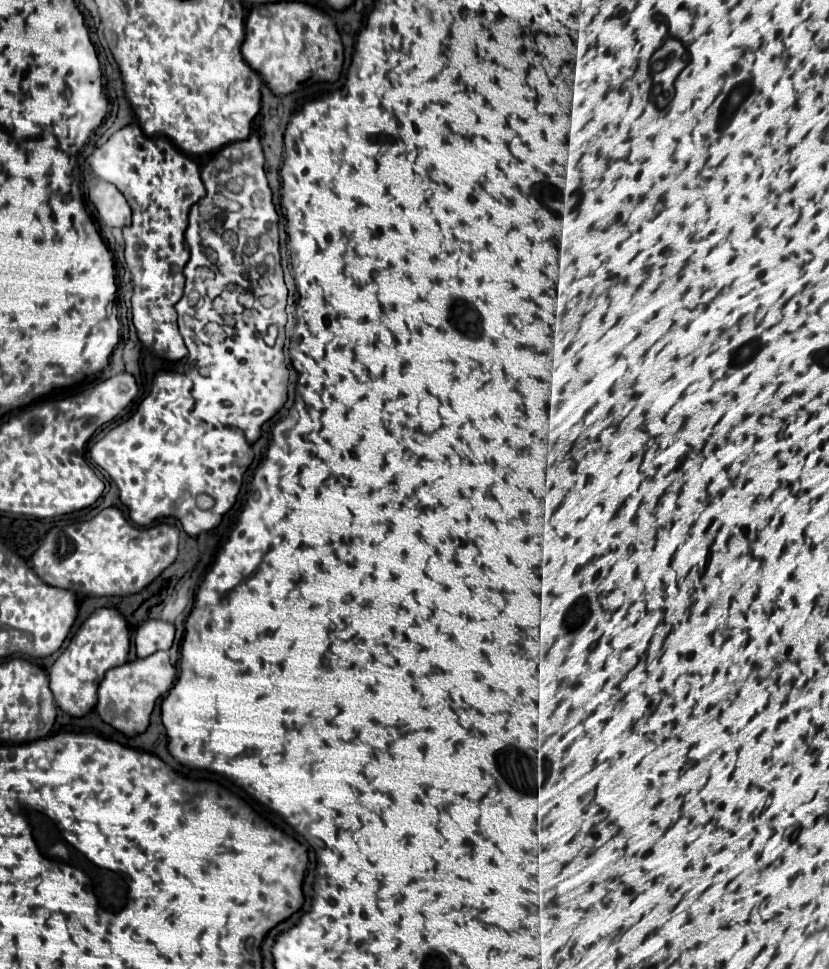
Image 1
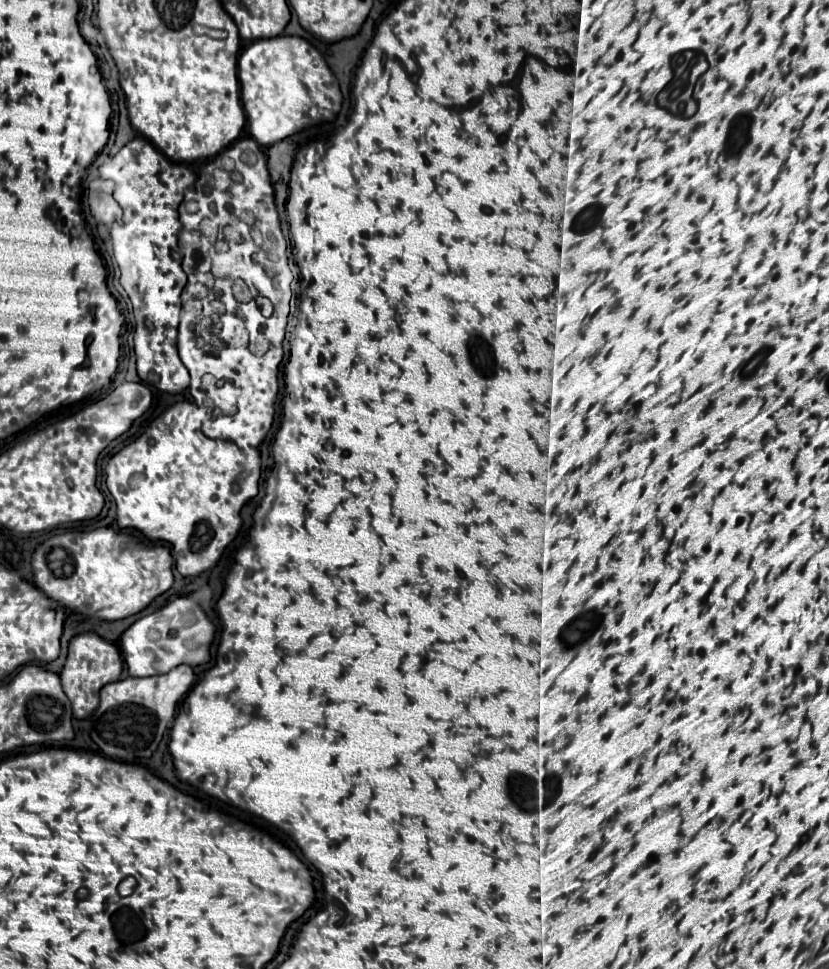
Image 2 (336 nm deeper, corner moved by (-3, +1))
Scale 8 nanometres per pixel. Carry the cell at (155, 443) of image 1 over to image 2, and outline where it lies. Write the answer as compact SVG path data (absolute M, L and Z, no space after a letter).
M178 401L168 407L150 427L130 445L120 449L106 463L106 485L118 507L118 525L122 529L138 529L148 539L166 541L176 559L176 569L184 577L196 577L202 571L214 567L226 549L226 545L236 537L242 519L242 505L258 493L260 479L260 453L254 447L238 447L228 439L208 439L202 431L206 412L190 401Z

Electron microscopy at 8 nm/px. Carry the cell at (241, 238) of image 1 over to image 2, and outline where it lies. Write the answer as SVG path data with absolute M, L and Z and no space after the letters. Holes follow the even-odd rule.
M252 137L236 139L228 149L218 153L212 159L212 163L208 163L208 167L204 171L200 171L194 189L190 189L186 193L186 197L184 197L182 205L180 205L180 221L182 221L182 233L180 233L178 245L180 245L180 251L182 251L182 269L186 269L188 283L186 283L184 293L182 293L182 315L180 315L180 325L178 325L178 353L180 353L180 359L182 359L182 363L186 365L186 369L190 371L190 377L192 377L190 393L194 395L198 407L202 407L206 411L206 421L202 425L202 431L206 435L210 435L212 439L228 439L228 441L234 441L234 443L242 443L244 441L244 443L248 443L252 447L258 447L262 443L262 439L266 437L266 433L270 431L272 421L274 421L274 401L276 401L276 395L278 395L278 367L280 367L282 355L284 355L282 341L284 341L284 333L286 333L286 317L290 313L290 299L292 299L292 291L290 291L292 271L290 271L290 265L288 265L286 241L284 241L284 235L282 235L282 229L280 229L280 219L278 219L276 205L274 205L274 191L272 191L270 175L268 175L268 169L266 169L266 155L264 155L260 145ZM254 229L260 231L262 245L256 245L256 241L252 237ZM242 281L250 289L252 301L238 301L236 299L234 287L242 287ZM258 297L266 297L266 299L270 299L274 303L272 317L266 319L260 313L260 307L256 303ZM256 341L268 341L268 351L252 351L248 345L252 345Z

